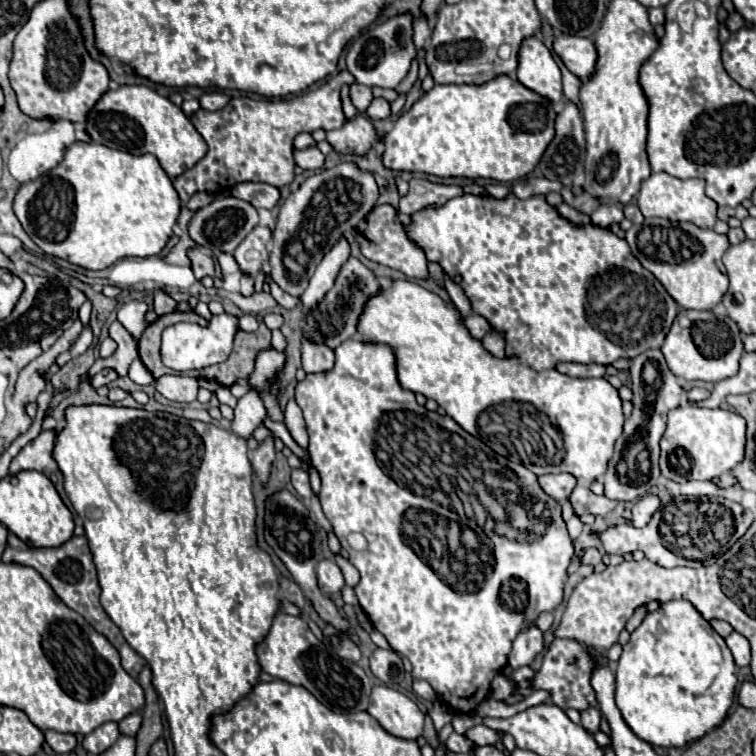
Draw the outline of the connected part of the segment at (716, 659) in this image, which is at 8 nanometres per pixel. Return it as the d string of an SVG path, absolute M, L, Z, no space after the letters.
M671 600L671 602L661 604L655 612L647 612L643 622L631 632L629 642L623 646L623 654L621 654L621 658L617 662L617 668L615 668L615 702L617 702L617 708L621 710L623 720L641 740L645 740L653 746L665 746L665 748L687 746L691 740L703 738L707 732L711 732L711 728L717 728L723 722L727 710L733 704L735 686L737 686L737 674L735 674L735 662L733 662L733 656L731 656L731 650L727 648L725 640L711 628L711 624L701 616L701 612L687 600Z

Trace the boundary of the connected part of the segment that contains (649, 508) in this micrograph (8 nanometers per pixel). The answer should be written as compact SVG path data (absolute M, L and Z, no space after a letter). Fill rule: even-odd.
M645 494L643 498L639 498L633 504L633 518L631 524L635 524L637 528L641 528L643 524L647 524L647 520L653 516L653 512L657 512L661 506L661 500L657 494Z

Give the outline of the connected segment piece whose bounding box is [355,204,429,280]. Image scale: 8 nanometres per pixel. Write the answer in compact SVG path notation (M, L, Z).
M389 204L375 206L369 212L369 216L365 218L365 222L367 222L365 230L361 230L355 236L355 240L357 240L357 244L359 244L361 252L363 252L363 256L367 256L373 262L391 266L391 268L403 272L407 278L413 278L413 280L429 278L427 258L423 256L423 250L421 248L415 248L415 244L411 244L411 240L407 240L407 234L403 232L403 226L397 220L397 212L393 210L393 206L389 206Z

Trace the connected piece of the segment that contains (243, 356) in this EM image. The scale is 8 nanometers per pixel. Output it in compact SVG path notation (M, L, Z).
M261 322L257 332L243 332L239 330L235 336L235 348L229 356L229 360L221 364L213 364L201 370L189 370L185 372L187 376L199 378L215 378L223 386L233 386L237 380L249 378L255 370L255 358L261 350L267 350L271 346L271 330Z

